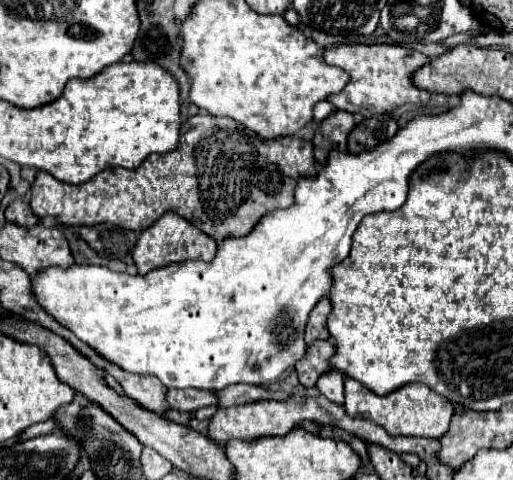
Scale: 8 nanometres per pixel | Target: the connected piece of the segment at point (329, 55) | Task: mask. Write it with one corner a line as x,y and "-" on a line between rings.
340,44
324,48
324,60
332,66
340,66
344,72
350,74
350,82
342,88
342,92
328,98
328,102
334,104
338,110
370,118
380,112
392,112
406,102
426,104
430,98
426,90
416,88
410,80
412,72
430,62
430,58
422,52
408,50
396,44

